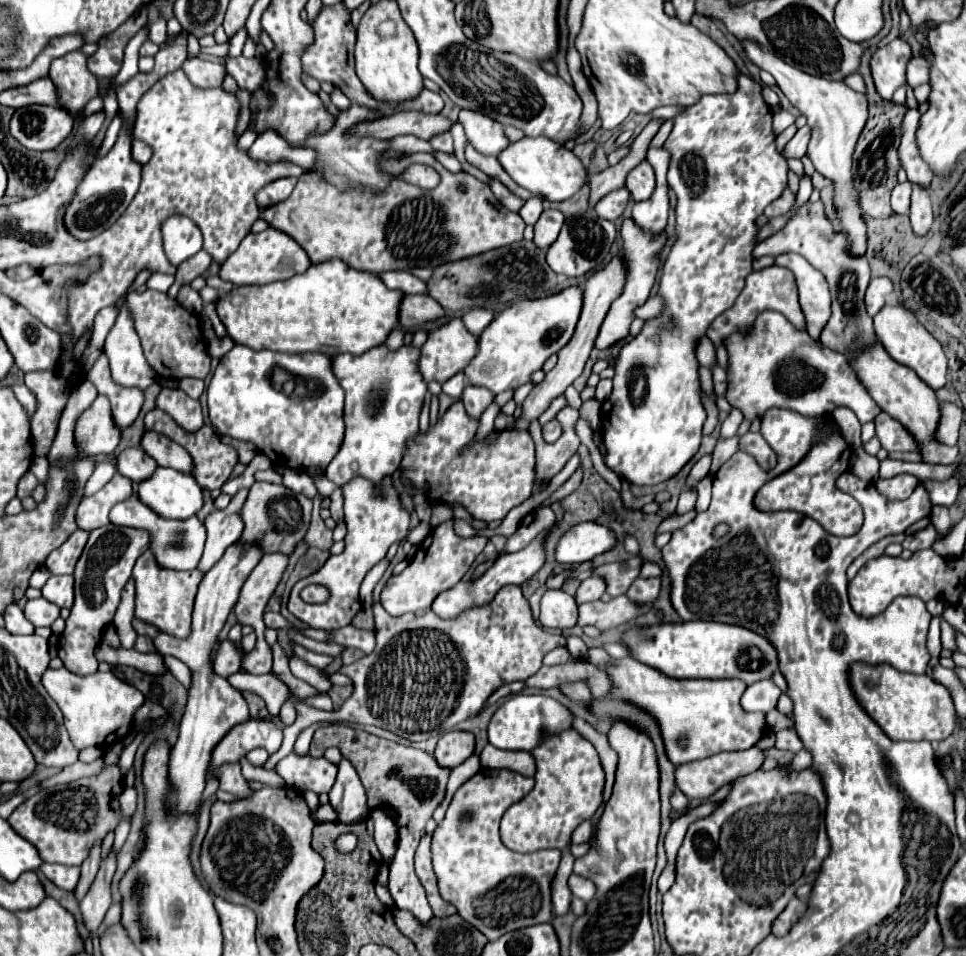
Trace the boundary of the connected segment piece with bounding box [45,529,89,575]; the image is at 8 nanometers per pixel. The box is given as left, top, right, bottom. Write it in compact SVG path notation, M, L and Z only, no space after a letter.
M77 529L59 549L55 549L47 561L45 561L45 567L51 571L51 575L67 575L67 573L73 573L73 567L87 543L87 537L89 533L87 531L81 531Z

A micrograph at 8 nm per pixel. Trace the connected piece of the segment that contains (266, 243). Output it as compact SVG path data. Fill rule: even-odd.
M269 227L261 233L249 233L241 241L239 249L221 265L219 277L237 287L239 285L263 285L263 283L267 285L273 281L291 279L293 275L305 273L309 267L311 267L311 261L307 253L301 249L301 245L295 243L295 239L291 239L287 233Z

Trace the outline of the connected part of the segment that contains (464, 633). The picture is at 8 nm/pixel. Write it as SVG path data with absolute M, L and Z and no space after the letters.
M519 585L501 587L493 603L487 603L479 609L469 609L457 619L439 619L433 611L425 611L421 615L407 613L401 617L391 617L381 605L375 605L373 613L377 647L371 655L365 655L353 665L341 669L347 677L351 677L355 689L339 711L329 713L329 721L339 719L355 725L375 725L411 741L423 741L441 735L461 721L479 715L497 687L519 679L525 681L527 677L535 675L543 665L547 651L565 643L563 635L555 637L543 627L535 625L529 603L523 597Z

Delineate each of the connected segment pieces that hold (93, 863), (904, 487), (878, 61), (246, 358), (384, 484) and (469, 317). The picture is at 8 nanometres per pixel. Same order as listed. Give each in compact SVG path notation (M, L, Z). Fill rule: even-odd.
M97 841L95 843L95 847L89 851L89 857L81 865L81 879L79 879L77 887L75 887L75 895L77 895L79 901L87 893L87 889L89 889L89 885L95 879L95 873L99 869L99 863L101 863L101 843L103 841Z
M900 474L891 479L875 479L875 487L879 489L879 493L883 493L889 501L901 501L907 499L913 489L917 487L919 479L910 474Z
M895 39L871 55L871 77L877 93L885 101L905 83L905 63L909 57L911 49L903 39Z
M235 345L211 377L207 407L209 419L221 435L253 443L259 453L271 459L273 467L325 467L343 441L343 389L331 373L329 357L323 357L323 353L285 355ZM275 367L293 377L295 385L291 387L291 381L287 381L283 389L273 389L271 371Z
M353 477L343 489L343 499L345 499L345 525L347 525L347 535L345 535L345 551L341 555L331 555L325 565L311 573L309 577L301 579L295 583L293 593L289 597L287 609L305 625L313 629L339 629L351 623L353 615L361 609L359 603L359 585L367 571L377 565L385 555L387 549L393 543L399 543L401 539L407 537L409 533L409 511L403 507L401 497L393 485L391 477L383 477L379 485L373 481L367 481L365 477ZM311 583L321 583L329 587L331 597L327 603L321 605L309 605L305 603L299 593L303 587Z
M471 309L471 311L467 311L465 315L463 315L463 323L465 323L465 327L469 329L469 333L473 333L473 335L479 335L491 321L493 321L493 311L489 311L489 309Z

